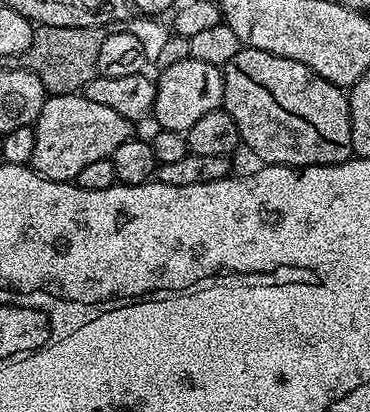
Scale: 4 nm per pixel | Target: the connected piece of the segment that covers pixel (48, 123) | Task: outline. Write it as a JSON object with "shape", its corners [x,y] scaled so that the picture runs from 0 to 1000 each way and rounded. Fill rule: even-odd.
{"shape":[[[227,228],[135,231],[89,311],[95,374],[84,405],[130,437],[205,439],[224,403],[297,386],[305,367],[354,335],[349,311],[354,294],[332,286],[332,277],[311,277],[311,267],[268,257],[268,248],[246,248]]]}

